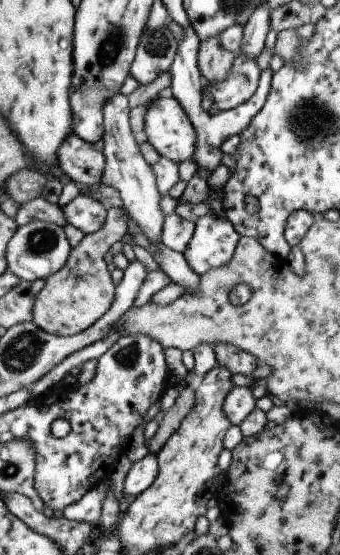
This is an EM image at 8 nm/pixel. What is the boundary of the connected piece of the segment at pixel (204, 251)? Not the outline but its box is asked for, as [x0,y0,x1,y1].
[184,212,242,276]

